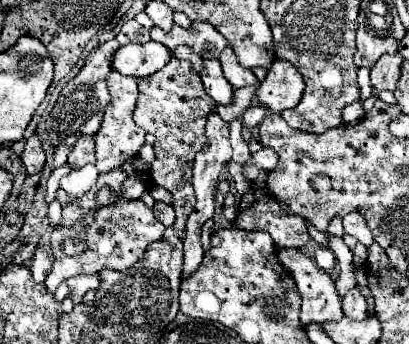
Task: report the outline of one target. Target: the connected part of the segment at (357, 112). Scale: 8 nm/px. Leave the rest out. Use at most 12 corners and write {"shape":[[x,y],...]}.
{"shape":[[361,101],[351,103],[343,109],[345,123],[361,121],[363,111]]}

